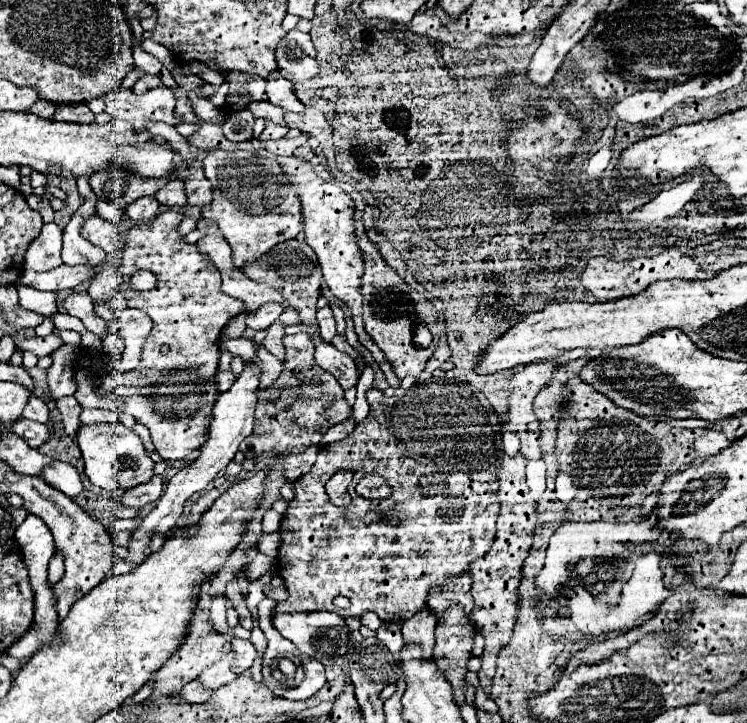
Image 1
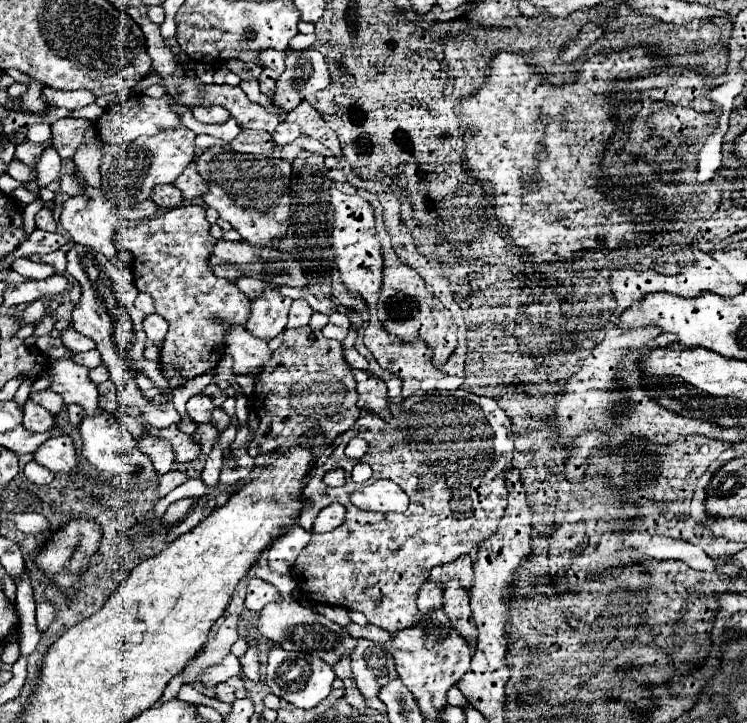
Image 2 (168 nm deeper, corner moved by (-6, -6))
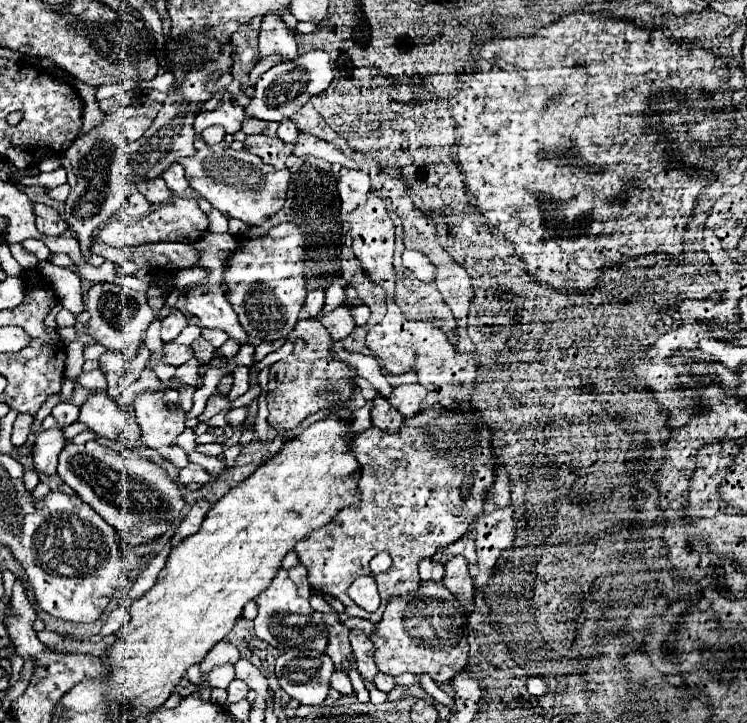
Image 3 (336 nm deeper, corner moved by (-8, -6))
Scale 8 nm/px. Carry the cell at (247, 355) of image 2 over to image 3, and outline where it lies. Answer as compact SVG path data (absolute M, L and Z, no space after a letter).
M210 272L210 278L206 284L192 286L184 292L186 296L186 310L190 310L194 316L198 316L198 326L188 326L178 336L176 344L186 344L196 340L196 330L202 328L220 328L230 338L246 342L248 334L242 330L236 312L226 300L226 294L222 290L222 272Z

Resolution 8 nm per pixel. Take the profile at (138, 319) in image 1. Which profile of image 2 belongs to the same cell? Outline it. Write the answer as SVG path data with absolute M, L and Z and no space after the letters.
M148 314L142 322L142 328L150 342L158 342L158 340L164 340L164 336L168 332L168 322L158 314Z

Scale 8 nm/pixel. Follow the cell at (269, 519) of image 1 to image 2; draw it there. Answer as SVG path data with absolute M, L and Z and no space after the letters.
M262 558L258 562L256 568L256 576L260 576L262 580L270 582L272 586L278 588L278 592L282 594L282 600L278 602L270 602L268 606L264 606L260 610L260 620L258 620L258 630L262 632L262 636L270 638L272 642L284 646L286 650L298 650L298 652L310 652L310 656L318 656L320 660L324 660L326 664L334 666L338 664L338 660L346 654L352 654L354 644L358 642L358 638L350 636L344 626L324 618L322 614L314 612L312 608L302 606L298 600L292 598L292 591L296 587L296 582L292 580L292 576L280 576L276 572L272 572L268 568L268 562Z

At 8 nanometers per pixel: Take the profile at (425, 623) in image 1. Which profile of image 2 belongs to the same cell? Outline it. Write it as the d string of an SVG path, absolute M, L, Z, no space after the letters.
M424 584L418 592L418 612L426 614L432 612L434 608L442 608L442 592L444 588L438 584Z

